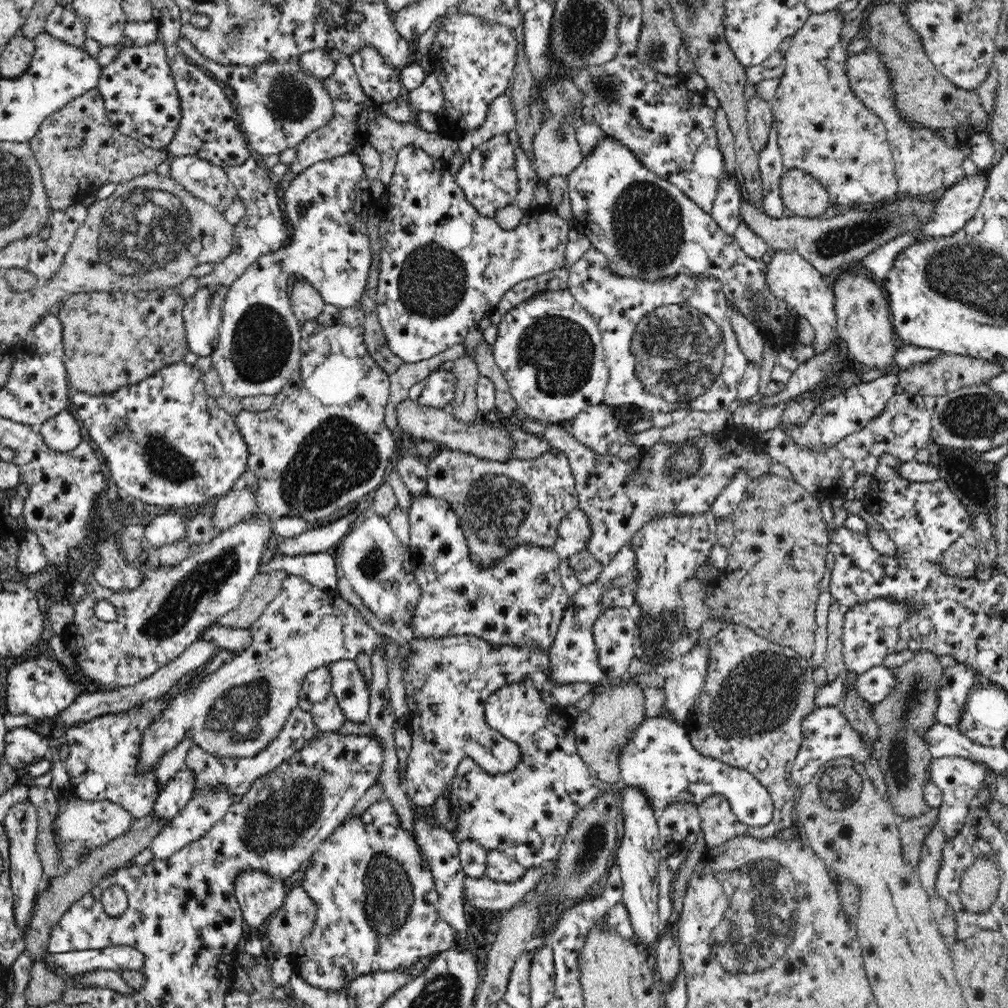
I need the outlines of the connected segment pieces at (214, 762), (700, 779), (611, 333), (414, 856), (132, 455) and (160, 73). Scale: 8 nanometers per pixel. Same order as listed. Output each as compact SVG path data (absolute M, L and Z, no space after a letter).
M298 707L292 710L288 722L280 730L280 734L268 744L268 748L264 748L254 758L224 758L221 760L208 754L198 745L193 745L190 752L185 756L185 768L190 769L194 773L193 792L204 792L206 788L217 790L218 792L223 790L223 792L231 796L233 803L236 803L242 796L250 792L250 788L254 787L254 782L274 773L282 762L292 759L292 756L296 752L300 752L306 744L310 744L316 738L322 738L325 733L318 728L310 712Z
M660 717L644 719L621 746L618 757L620 785L636 786L650 797L654 812L680 799L700 804L711 794L722 794L738 820L750 827L768 824L773 817L771 796L747 770L732 767L710 756L702 756L692 746L685 727Z
M590 247L579 260L569 268L568 290L576 298L576 301L584 307L590 316L598 323L601 334L601 343L604 349L605 361L609 366L609 382L606 386L603 403L611 407L618 407L622 404L636 405L648 411L669 412L673 410L701 410L702 412L714 412L726 409L732 400L737 398L739 380L742 380L748 357L739 347L734 329L732 328L731 307L723 292L723 284L716 277L700 277L686 275L684 272L676 273L673 276L664 275L654 280L638 277L621 277L612 272L609 265L610 260L594 247Z
M382 798L377 803L370 805L360 817L348 817L329 837L326 837L315 849L310 858L310 865L307 867L301 887L306 894L314 901L316 916L310 934L307 934L301 942L298 950L298 962L292 967L298 972L298 976L310 986L328 993L347 993L354 980L376 972L400 972L408 973L416 962L422 958L432 958L439 952L444 952L455 947L457 936L453 928L446 920L442 919L437 904L431 904L427 899L428 892L435 888L434 879L431 872L423 865L423 857L414 837L406 832L398 817L394 807L386 798Z
M182 362L164 367L162 370L158 370L154 376L150 376L150 378L138 382L138 384L121 386L112 392L101 392L94 395L94 393L80 390L72 391L70 397L72 398L72 404L74 404L73 410L76 410L76 416L78 416L77 419L82 422L83 428L86 428L88 436L98 444L99 451L104 455L106 466L110 470L110 476L114 480L114 484L118 487L117 493L120 497L124 498L128 496L144 504L166 508L167 511L182 510L186 506L200 506L211 498L223 497L232 490L234 482L247 470L247 456L249 454L246 441L242 433L240 433L236 421L234 421L234 415L220 408L220 405L216 403L216 399L206 393L204 374L205 372L196 366L196 364L191 365Z
M160 36L148 46L121 50L116 62L101 69L97 87L112 124L126 136L160 150L166 149L182 118L181 102L167 60L166 48L167 45Z

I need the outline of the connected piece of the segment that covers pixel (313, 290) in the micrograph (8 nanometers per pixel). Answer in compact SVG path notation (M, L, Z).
M298 279L290 294L291 310L301 323L316 320L324 310L327 298L309 279Z

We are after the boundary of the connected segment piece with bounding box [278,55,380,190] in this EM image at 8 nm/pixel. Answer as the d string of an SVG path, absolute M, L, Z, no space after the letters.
M344 55L335 62L334 73L326 80L325 86L329 89L334 99L334 118L324 128L312 132L304 142L297 147L298 155L291 164L291 171L280 180L278 184L284 190L290 184L294 175L306 170L308 167L321 161L328 161L338 156L344 156L348 152L354 152L362 147L368 139L369 124L374 120L380 104L364 93L361 81L356 75L355 68L349 56Z

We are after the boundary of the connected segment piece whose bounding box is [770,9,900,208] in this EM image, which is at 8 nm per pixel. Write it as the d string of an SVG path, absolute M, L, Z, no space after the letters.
M839 9L811 13L804 26L792 37L791 46L784 55L786 70L770 103L773 120L778 125L778 143L784 166L811 174L828 189L832 204L851 208L866 202L886 202L900 193L886 127L882 119L858 98L847 76L846 60L852 54L848 50L850 43L845 45L842 41L845 24L845 13Z

